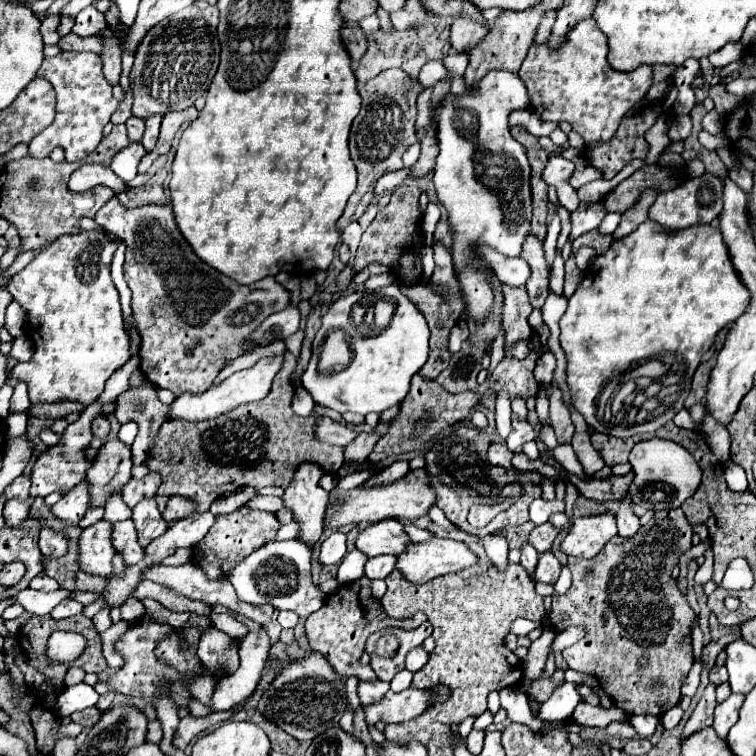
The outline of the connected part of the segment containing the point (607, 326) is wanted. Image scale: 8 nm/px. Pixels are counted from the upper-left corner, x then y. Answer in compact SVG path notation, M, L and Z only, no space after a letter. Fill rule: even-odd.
M651 219L641 223L633 233L615 241L603 255L595 257L595 261L585 269L585 277L571 295L569 307L561 317L559 339L567 357L567 383L575 409L585 417L587 425L595 427L599 433L625 439L635 433L657 431L683 407L691 387L691 377L701 363L701 355L711 349L715 335L725 325L735 323L735 319L747 311L749 303L751 293L735 271L719 229L711 225L691 225L687 229L667 231ZM647 357L657 357L665 363L665 377L677 377L677 389L669 385L667 389L671 391L659 393L659 407L653 409L651 405L625 407L625 403L615 407L613 375L623 373L629 365Z

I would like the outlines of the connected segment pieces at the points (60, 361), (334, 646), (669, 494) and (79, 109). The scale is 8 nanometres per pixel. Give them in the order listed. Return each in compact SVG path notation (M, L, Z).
M81 229L79 233L59 237L23 271L13 275L7 291L27 311L29 325L25 335L33 341L35 355L31 361L15 365L11 377L27 383L31 403L57 403L67 399L91 405L101 395L111 373L131 357L127 347L127 333L123 329L119 291L111 279L111 261L115 249L117 241L111 239L105 229Z
M361 577L359 581L345 585L345 587L337 589L335 593L331 593L329 599L325 599L323 607L307 617L305 631L307 631L307 639L309 639L311 649L319 651L339 675L343 675L343 677L357 675L361 681L373 681L373 679L377 679L375 671L369 671L369 665L359 665L359 657L365 651L367 637L379 629L386 628L387 625L413 629L413 627L421 625L423 621L427 621L427 617L421 612L403 621L389 619L383 609L381 611L377 599L371 595L369 579Z
M659 437L639 441L629 455L629 463L635 473L635 479L629 487L633 495L633 503L645 509L653 509L653 511L677 509L683 505L683 501L687 501L697 491L701 483L701 469L697 461L685 447L677 445L675 441L667 441Z
M61 51L55 57L45 57L37 77L47 79L57 93L57 115L55 121L35 135L29 143L29 153L35 157L47 157L55 147L65 149L67 161L85 159L103 137L103 127L109 123L119 101L113 99L111 85L103 77L101 57L91 51Z

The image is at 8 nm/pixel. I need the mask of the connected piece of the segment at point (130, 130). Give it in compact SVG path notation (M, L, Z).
M129 117L127 119L127 135L131 141L139 141L145 133L145 119L139 119L139 117Z

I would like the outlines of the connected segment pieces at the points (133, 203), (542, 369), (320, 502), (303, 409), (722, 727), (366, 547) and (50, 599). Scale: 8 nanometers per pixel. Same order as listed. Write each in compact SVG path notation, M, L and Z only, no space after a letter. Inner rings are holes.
M161 169L157 171L143 187L137 189L129 189L119 193L119 201L127 207L127 209L135 209L135 207L143 207L143 205L171 205L163 193L163 181L165 181L167 171Z
M545 351L539 357L537 369L535 369L535 379L539 379L541 385L551 385L553 381L553 371L555 371L555 355L551 351Z
M301 463L295 469L295 477L289 483L289 487L283 493L283 501L285 507L289 507L295 513L295 521L301 525L301 533L299 539L307 539L309 543L317 543L323 531L323 517L325 517L325 509L327 509L327 491L319 485L319 479L325 475L323 467L319 467L317 463Z
M302 386L297 387L292 399L291 408L299 416L309 416L315 407L310 393Z
M731 693L723 703L719 703L715 707L715 721L713 721L713 729L717 731L719 737L727 737L729 729L737 723L739 717L739 709L743 705L745 695L741 693Z
M383 519L375 525L365 527L355 539L355 547L369 557L383 553L401 555L407 549L409 541L411 539L403 531L403 523L399 519Z
M27 587L27 589L19 591L17 595L13 595L11 599L17 601L19 605L23 605L23 609L27 609L33 615L49 615L57 603L61 603L67 597L71 597L73 593L75 591L69 591L69 589L43 593L43 591L35 591L35 589Z

